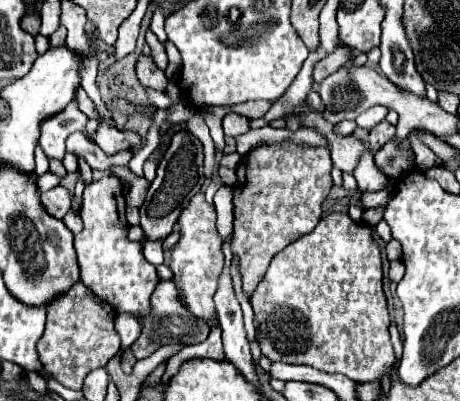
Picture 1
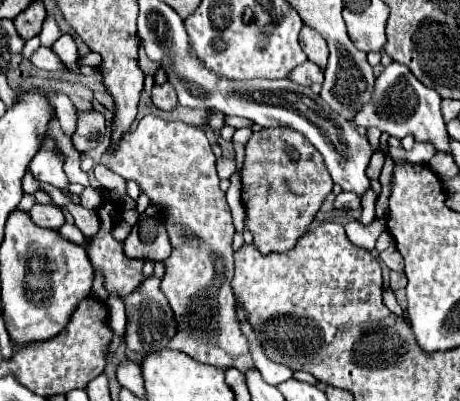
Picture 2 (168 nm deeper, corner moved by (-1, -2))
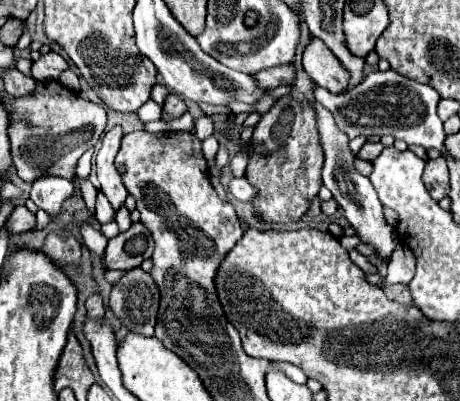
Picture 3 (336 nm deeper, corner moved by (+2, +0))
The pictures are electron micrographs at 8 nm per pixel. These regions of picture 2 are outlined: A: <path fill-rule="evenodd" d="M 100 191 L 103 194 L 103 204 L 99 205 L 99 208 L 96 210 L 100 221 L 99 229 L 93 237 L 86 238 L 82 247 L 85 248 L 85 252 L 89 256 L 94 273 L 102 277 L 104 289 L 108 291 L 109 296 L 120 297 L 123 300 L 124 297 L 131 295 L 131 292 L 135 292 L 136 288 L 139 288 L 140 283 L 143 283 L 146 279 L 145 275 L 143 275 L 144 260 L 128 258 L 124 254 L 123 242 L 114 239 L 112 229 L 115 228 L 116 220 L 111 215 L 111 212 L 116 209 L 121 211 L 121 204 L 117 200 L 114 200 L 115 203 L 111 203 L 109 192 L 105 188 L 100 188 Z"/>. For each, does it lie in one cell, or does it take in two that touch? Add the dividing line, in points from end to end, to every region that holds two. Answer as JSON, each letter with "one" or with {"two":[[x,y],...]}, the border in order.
{"A":"one"}

